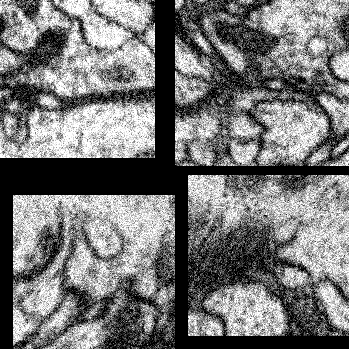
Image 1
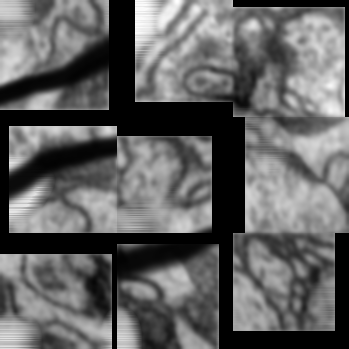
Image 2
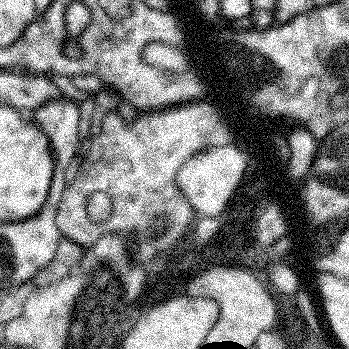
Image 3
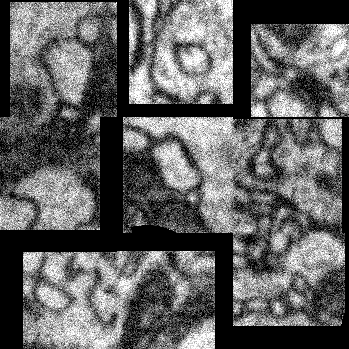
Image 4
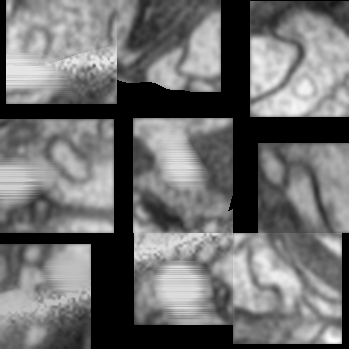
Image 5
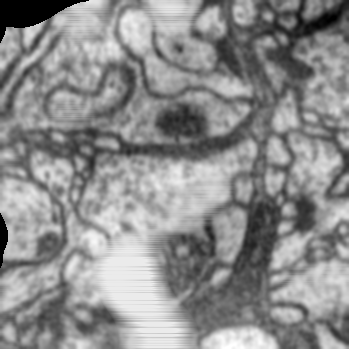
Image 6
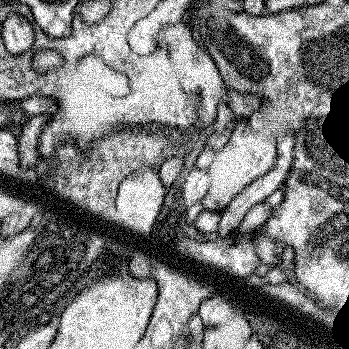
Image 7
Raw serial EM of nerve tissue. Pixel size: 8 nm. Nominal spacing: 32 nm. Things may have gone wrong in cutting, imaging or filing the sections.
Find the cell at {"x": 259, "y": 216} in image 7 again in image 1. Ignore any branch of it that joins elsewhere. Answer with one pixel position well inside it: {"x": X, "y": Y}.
{"x": 321, "y": 155}

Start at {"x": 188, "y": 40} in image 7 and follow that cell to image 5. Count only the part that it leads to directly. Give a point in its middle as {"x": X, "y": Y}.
{"x": 272, "y": 272}

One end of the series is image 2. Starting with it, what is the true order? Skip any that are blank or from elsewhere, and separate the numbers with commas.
2, 6, 1, 4, 3, 5, 7

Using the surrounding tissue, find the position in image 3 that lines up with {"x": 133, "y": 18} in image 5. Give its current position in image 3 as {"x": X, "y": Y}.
{"x": 58, "y": 337}

